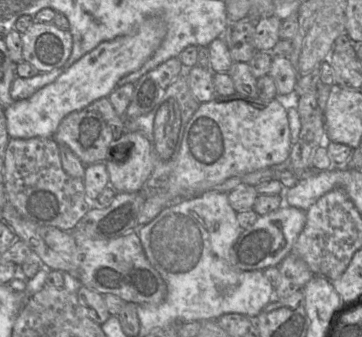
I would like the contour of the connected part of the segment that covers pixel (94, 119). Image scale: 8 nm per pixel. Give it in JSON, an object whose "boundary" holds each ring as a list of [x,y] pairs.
{"boundary":[[[101,98],[82,110],[67,115],[59,124],[53,138],[58,145],[65,145],[85,165],[106,162],[107,155],[114,142],[121,138],[124,131],[125,116],[120,116],[114,110],[112,103]]]}

